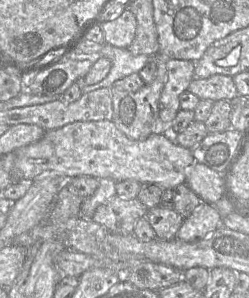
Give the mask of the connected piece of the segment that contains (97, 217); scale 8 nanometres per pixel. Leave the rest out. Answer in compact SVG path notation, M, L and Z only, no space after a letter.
M118 195L100 205L91 220L103 225L108 231L118 234L133 234L134 226L141 217L146 217L148 208L137 198L126 199Z

